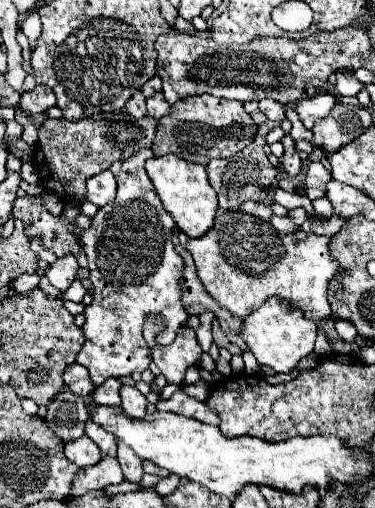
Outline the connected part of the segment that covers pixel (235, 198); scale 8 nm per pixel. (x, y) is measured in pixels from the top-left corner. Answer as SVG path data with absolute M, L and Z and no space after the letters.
M272 120L264 122L262 126L258 126L258 134L256 134L254 142L250 146L246 146L242 152L238 152L236 156L230 156L230 158L210 160L208 180L210 180L210 184L214 186L214 190L218 194L218 202L220 202L222 210L234 210L246 200L254 200L254 202L264 202L266 200L268 190L272 188L272 182L274 182L278 170L266 158L264 144L266 144L266 134L276 126L280 126L280 124L274 124Z

